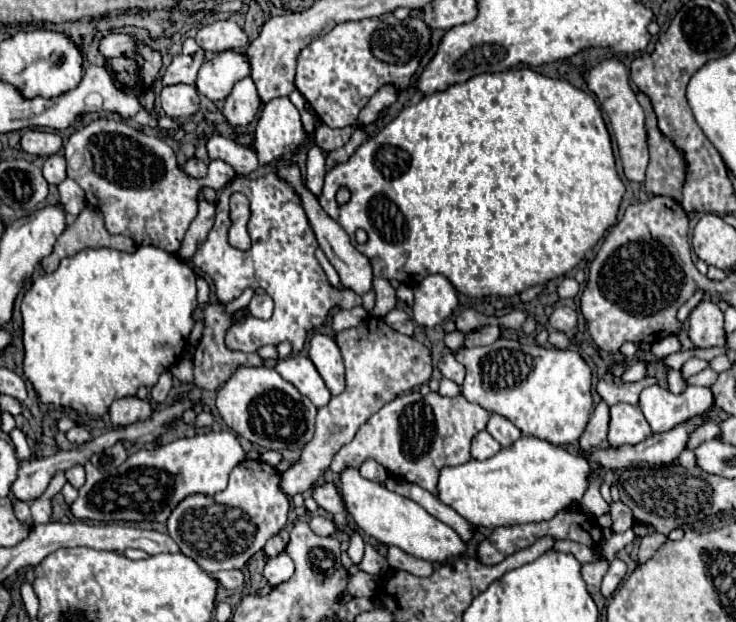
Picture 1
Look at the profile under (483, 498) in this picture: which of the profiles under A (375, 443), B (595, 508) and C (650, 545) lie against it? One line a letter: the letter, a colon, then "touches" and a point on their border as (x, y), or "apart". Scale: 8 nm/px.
A: touches (445, 466)
B: touches (587, 485)
C: apart

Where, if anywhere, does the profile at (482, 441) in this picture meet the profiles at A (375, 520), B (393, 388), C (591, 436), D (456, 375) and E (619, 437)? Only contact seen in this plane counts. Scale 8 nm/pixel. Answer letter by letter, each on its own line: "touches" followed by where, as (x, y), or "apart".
A: apart
B: apart
C: apart
D: apart
E: apart

